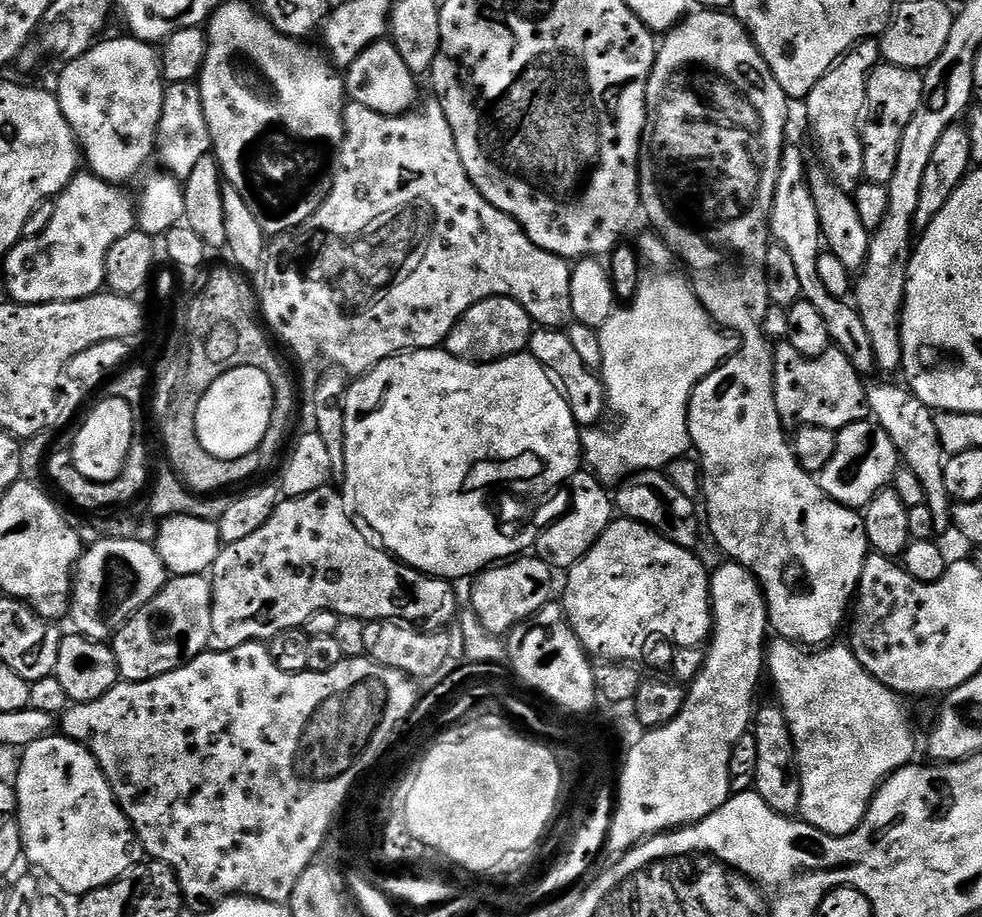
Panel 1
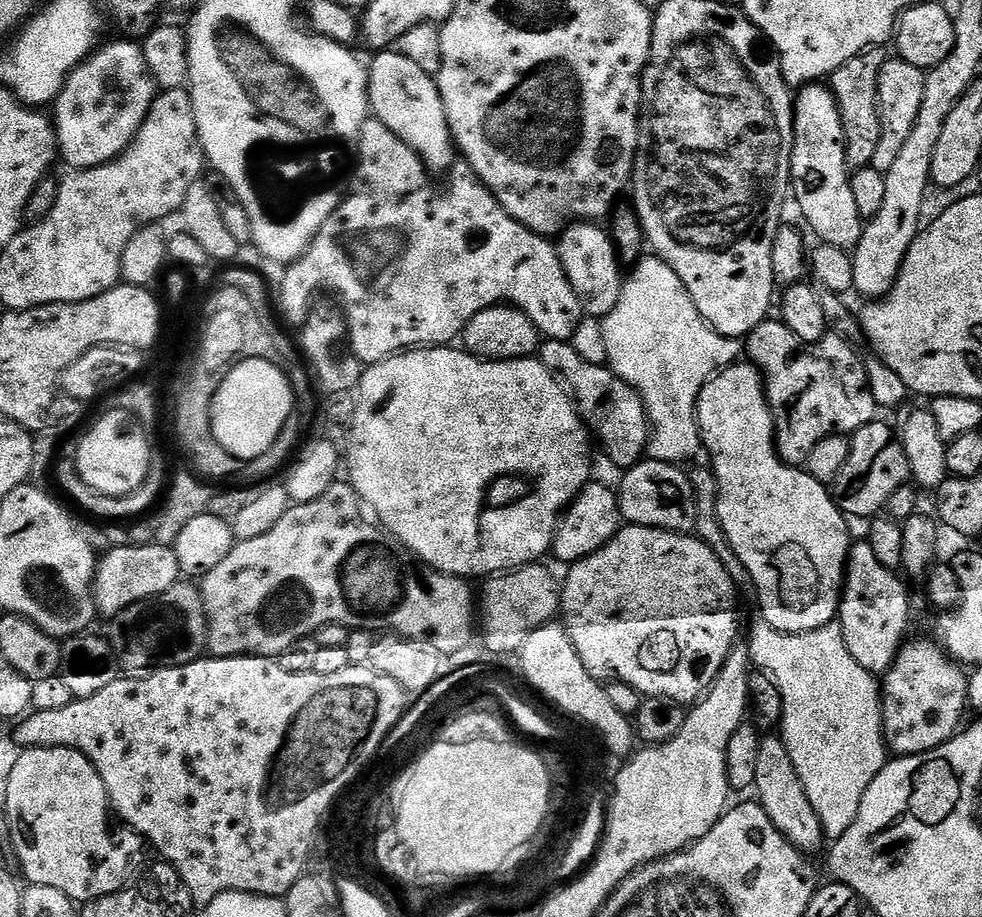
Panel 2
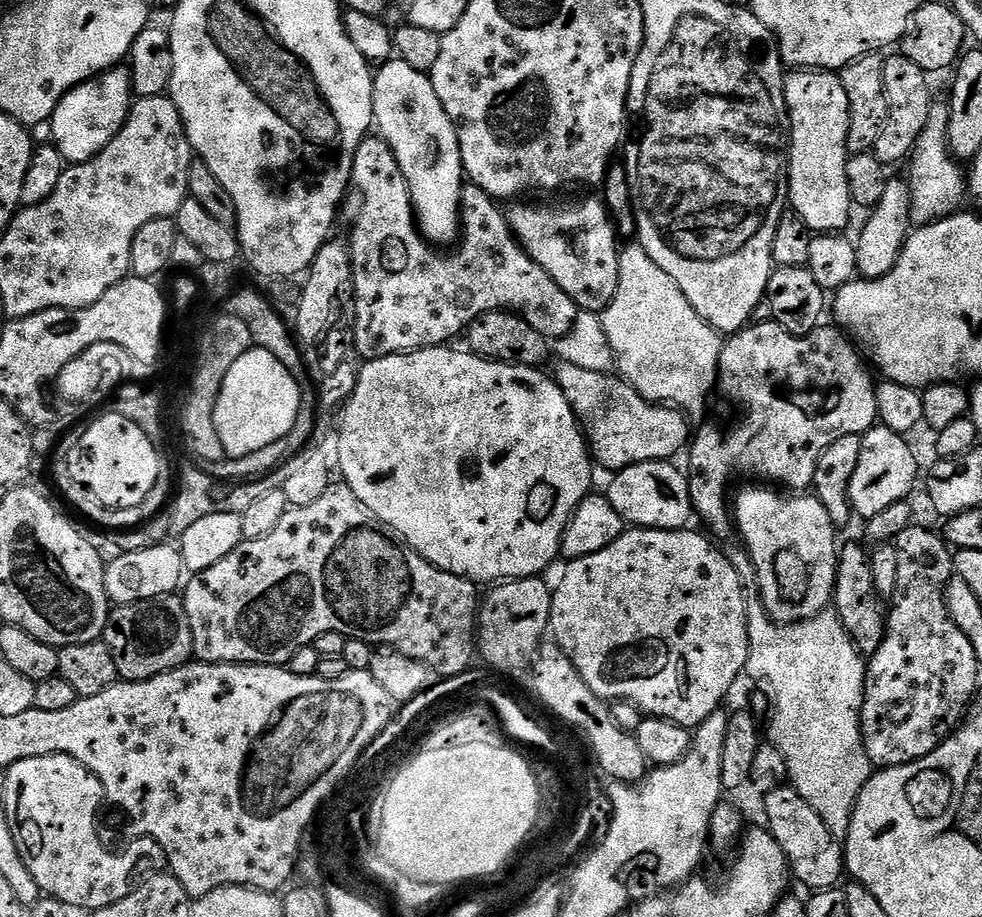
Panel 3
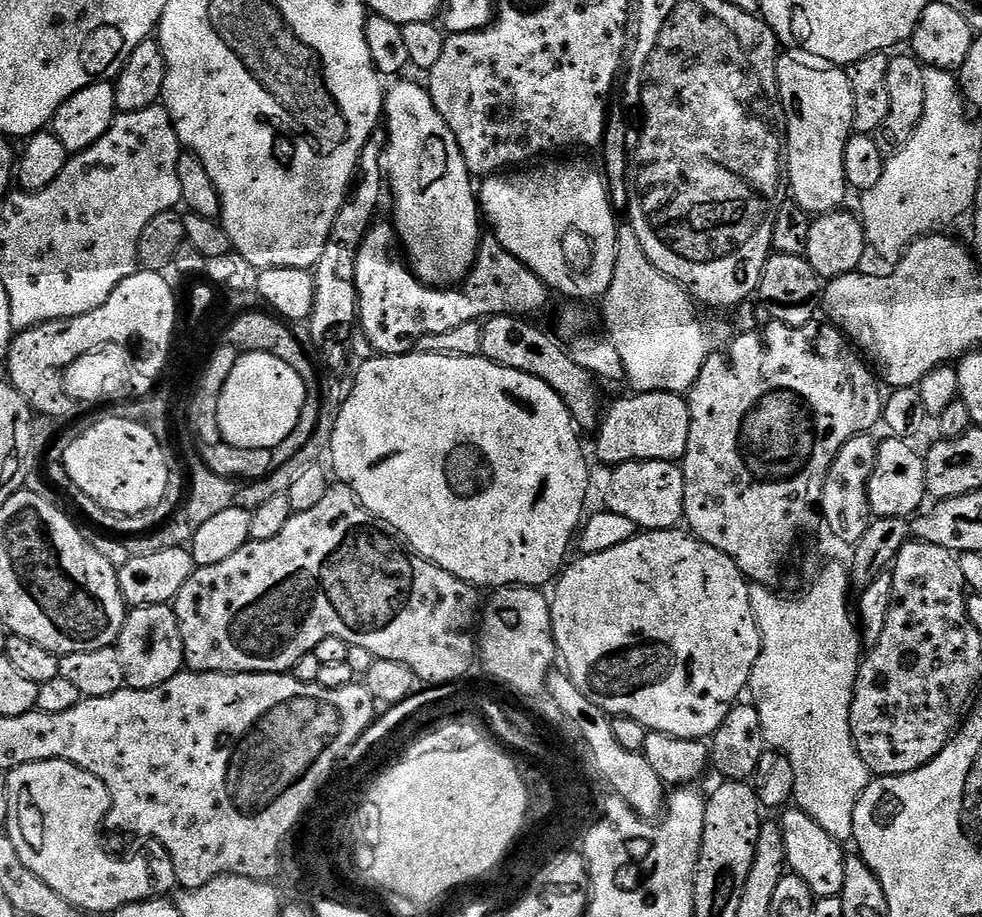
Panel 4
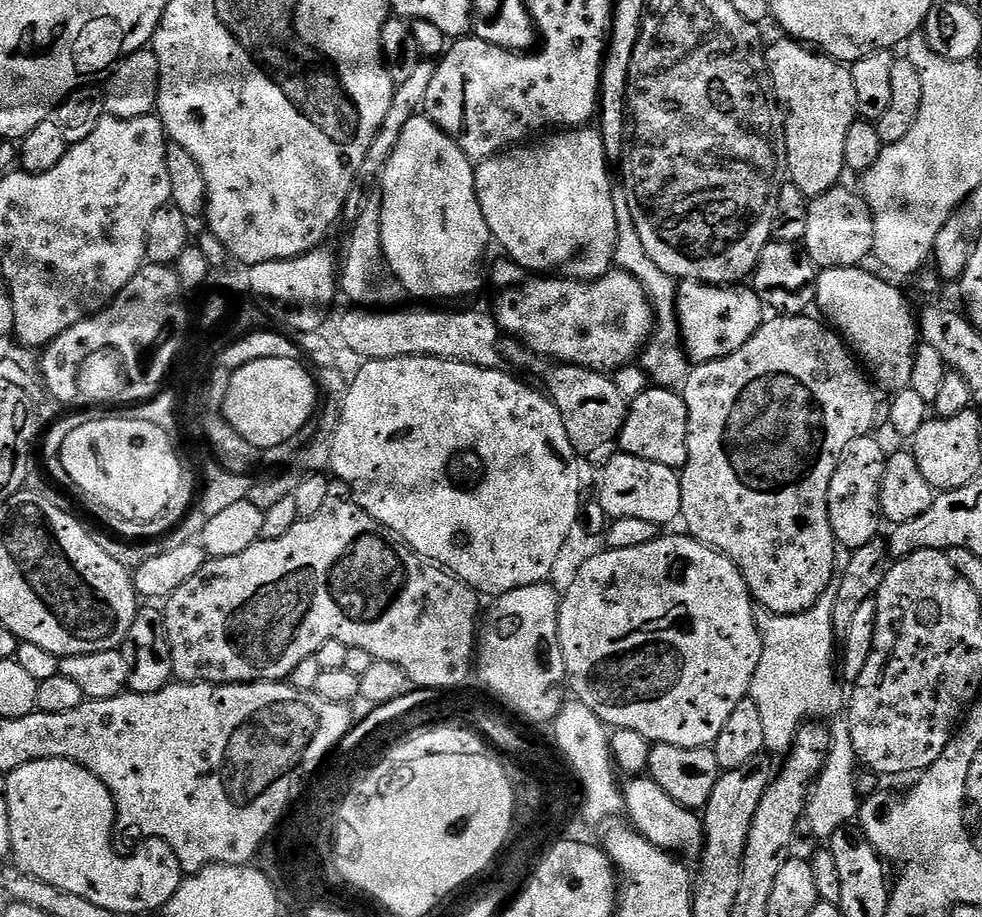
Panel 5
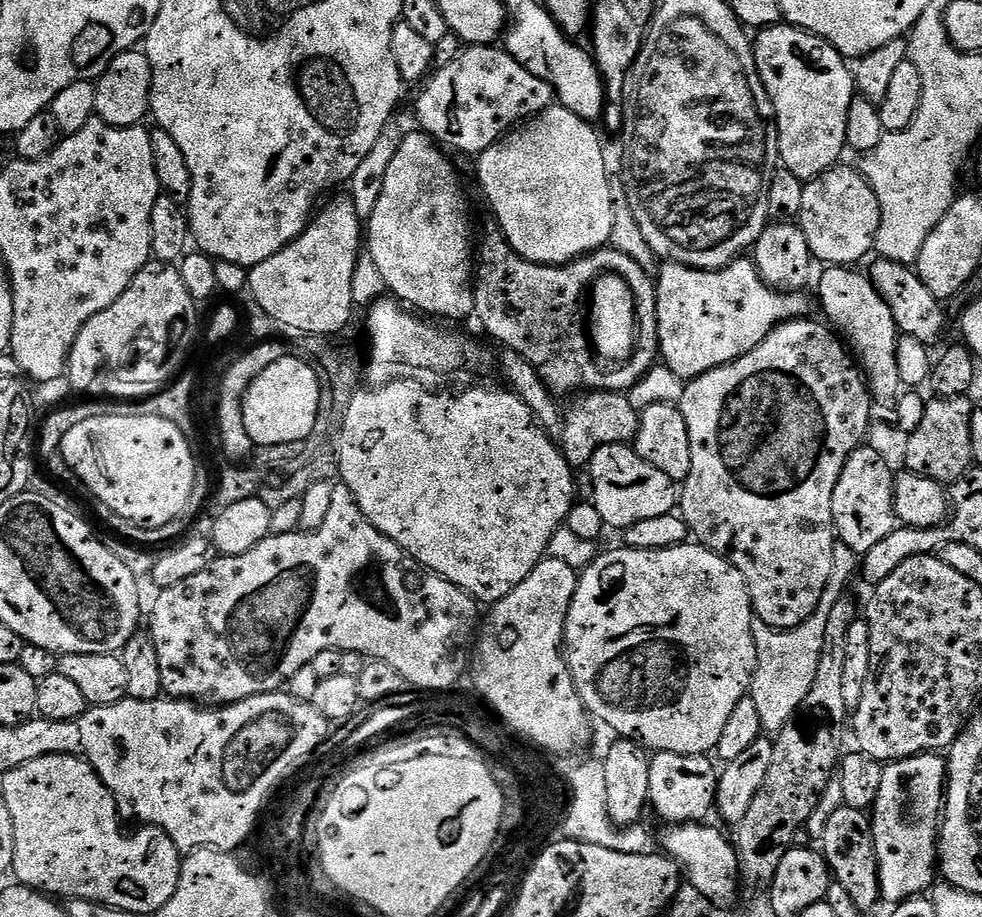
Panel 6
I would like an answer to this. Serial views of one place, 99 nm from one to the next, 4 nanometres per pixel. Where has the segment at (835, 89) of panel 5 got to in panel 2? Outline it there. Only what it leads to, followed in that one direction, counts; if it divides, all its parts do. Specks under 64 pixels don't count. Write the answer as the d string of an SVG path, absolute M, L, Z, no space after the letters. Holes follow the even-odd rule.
M823 83L805 84L794 96L794 134L792 135L792 183L791 195L796 196L796 204L804 215L806 223L819 243L838 246L843 252L851 253L858 246L866 223L858 214L858 205L854 203L854 190L850 190L850 169L844 154L844 131L842 118L838 114L838 102L831 87Z

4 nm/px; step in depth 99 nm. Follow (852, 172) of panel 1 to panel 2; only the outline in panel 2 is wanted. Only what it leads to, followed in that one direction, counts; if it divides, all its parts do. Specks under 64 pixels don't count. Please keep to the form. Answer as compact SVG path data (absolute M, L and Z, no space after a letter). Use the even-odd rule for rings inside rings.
M883 47L870 48L860 56L850 58L830 77L830 87L838 102L838 114L842 118L844 131L844 154L849 169L867 168L874 158L874 150L878 150L878 138L882 138L882 122L880 121L880 103L878 102L878 74L882 74L882 66L886 59Z

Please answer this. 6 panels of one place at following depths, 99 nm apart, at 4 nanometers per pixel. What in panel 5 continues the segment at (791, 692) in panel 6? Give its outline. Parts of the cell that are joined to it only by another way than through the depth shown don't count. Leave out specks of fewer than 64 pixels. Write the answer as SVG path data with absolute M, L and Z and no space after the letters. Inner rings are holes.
M835 587L826 589L820 601L802 614L779 616L763 610L756 613L756 625L762 638L762 658L758 670L754 670L750 699L762 713L762 727L766 734L764 747L769 753L787 753L802 725L824 718L820 716L832 716L839 708L841 711L838 641L832 621L835 593Z

